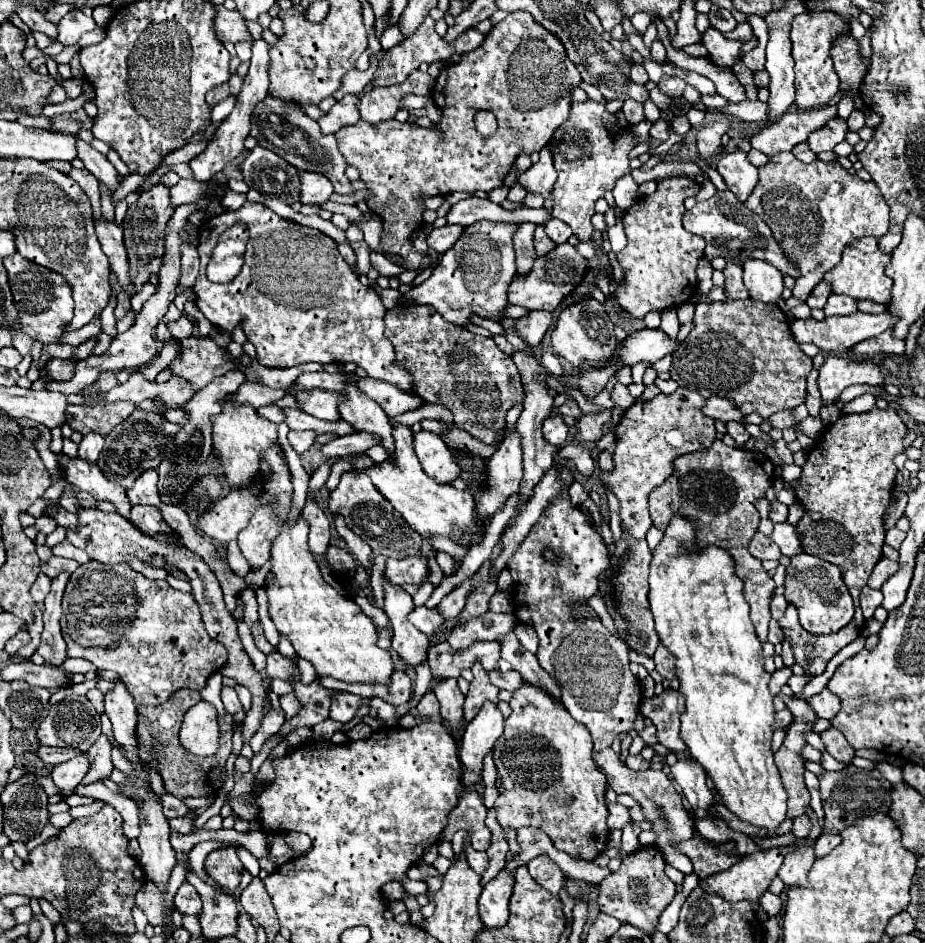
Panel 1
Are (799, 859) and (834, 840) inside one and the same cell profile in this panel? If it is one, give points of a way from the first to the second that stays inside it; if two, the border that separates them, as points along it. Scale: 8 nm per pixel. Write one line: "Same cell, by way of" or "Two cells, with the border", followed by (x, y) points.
Two cells, with the border (816, 860), (814, 854), (814, 844), (817, 842), (817, 839), (822, 835), (823, 831)

